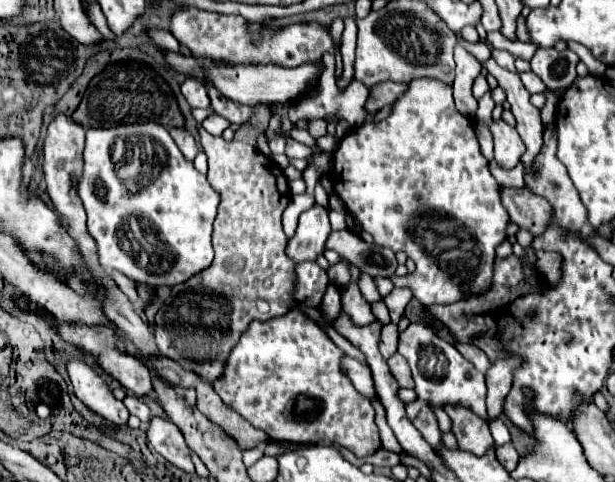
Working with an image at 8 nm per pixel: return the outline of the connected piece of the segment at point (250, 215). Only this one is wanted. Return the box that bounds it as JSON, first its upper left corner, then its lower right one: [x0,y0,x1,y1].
[155,128,295,384]

